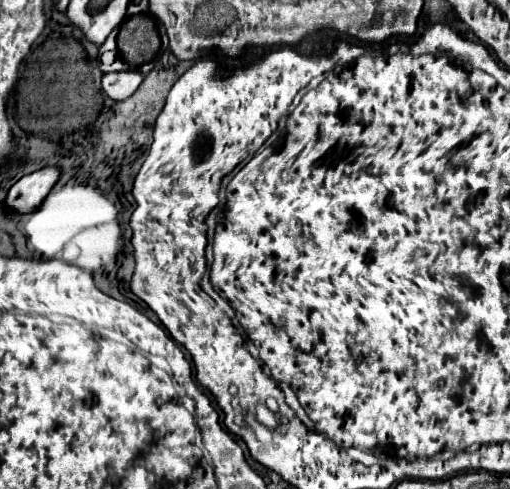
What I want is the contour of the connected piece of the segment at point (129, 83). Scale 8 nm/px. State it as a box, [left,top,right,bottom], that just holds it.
[101,69,143,101]

